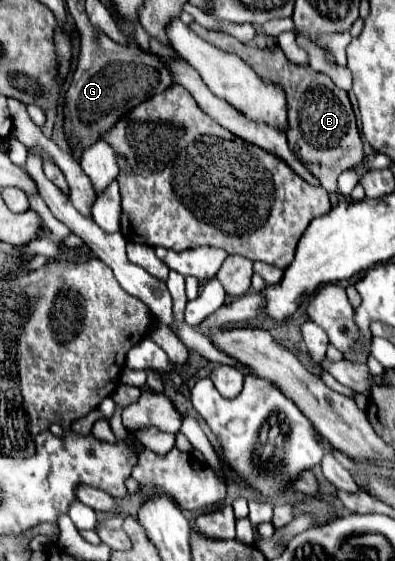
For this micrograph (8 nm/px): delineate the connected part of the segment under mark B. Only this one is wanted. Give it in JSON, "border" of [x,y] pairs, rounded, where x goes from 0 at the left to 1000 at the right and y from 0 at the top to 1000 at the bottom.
{"border":[[[496,37],[476,45],[501,66],[516,73],[537,77],[542,84],[592,94],[608,105],[618,105],[663,141],[678,141],[689,148],[714,152],[729,173],[729,219],[734,230],[724,234],[729,258],[739,273],[765,287],[765,294],[810,323],[810,330],[830,344],[851,344],[851,319],[866,305],[906,294],[927,276],[916,262],[916,244],[901,226],[901,205],[891,198],[891,184],[881,176],[881,162],[861,159],[846,152],[846,144],[820,134],[795,127],[780,116],[749,116],[724,105],[714,87],[684,84],[684,87],[653,87],[653,84],[628,84],[592,70],[587,62],[552,59],[552,55],[527,55]]]}

